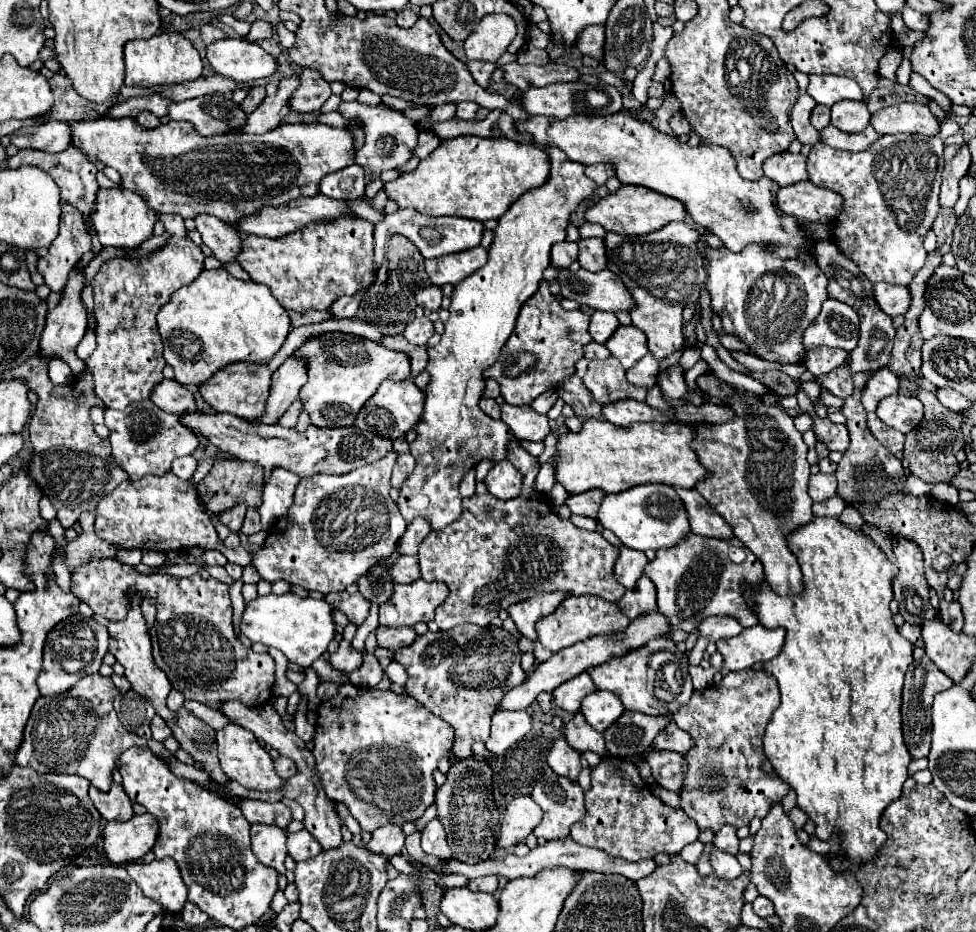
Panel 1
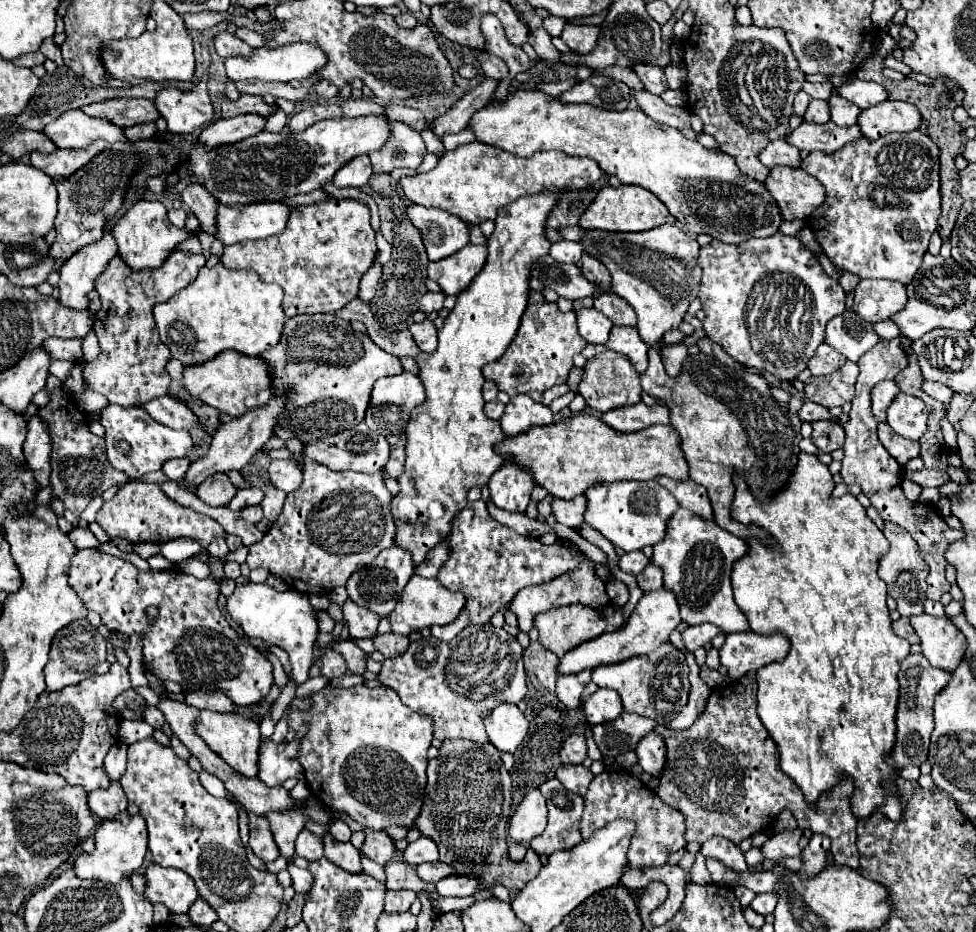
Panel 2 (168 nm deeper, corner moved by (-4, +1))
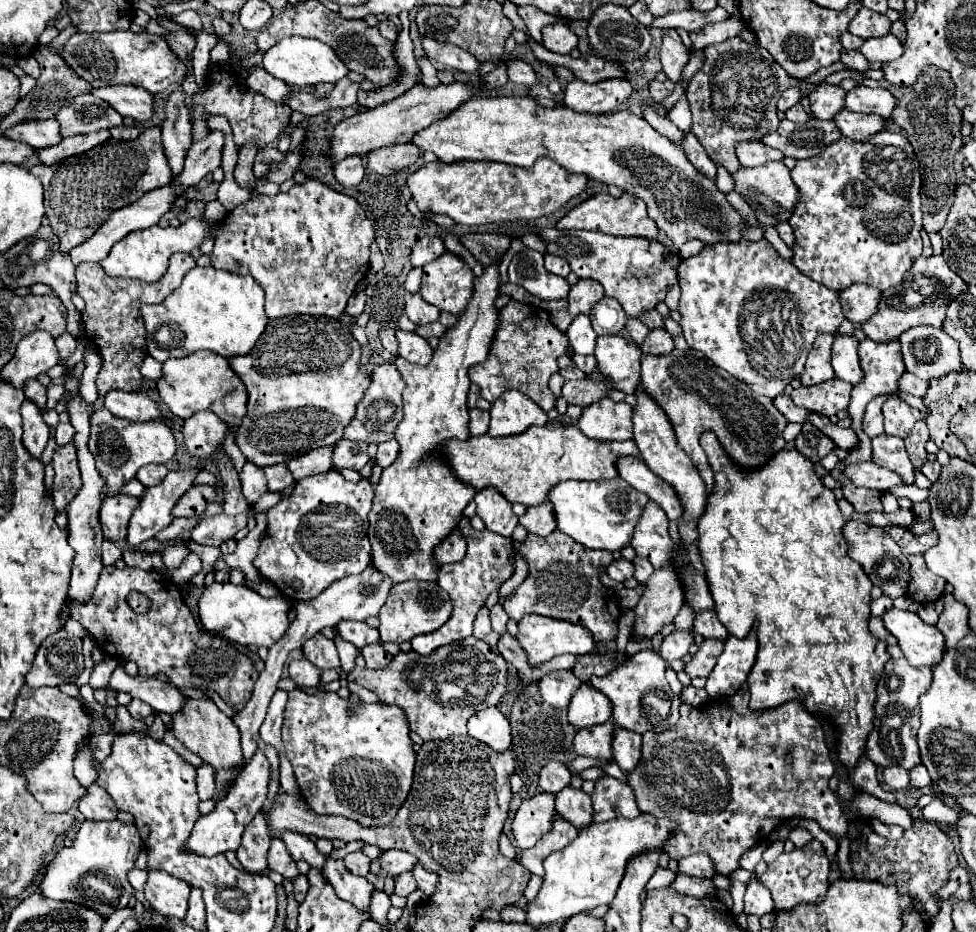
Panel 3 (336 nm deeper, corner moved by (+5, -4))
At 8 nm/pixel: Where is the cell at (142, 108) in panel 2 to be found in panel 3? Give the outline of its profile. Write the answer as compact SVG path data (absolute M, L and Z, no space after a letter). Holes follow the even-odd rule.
M81 94L71 106L57 112L57 122L61 122L61 134L91 134L105 128L115 128L123 124L123 116L93 94Z

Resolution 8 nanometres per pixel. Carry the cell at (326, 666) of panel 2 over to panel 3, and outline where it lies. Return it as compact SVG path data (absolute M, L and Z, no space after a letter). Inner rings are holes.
M307 658L293 660L289 664L289 674L299 686L317 686L317 684L321 684L321 670L315 664L311 664Z

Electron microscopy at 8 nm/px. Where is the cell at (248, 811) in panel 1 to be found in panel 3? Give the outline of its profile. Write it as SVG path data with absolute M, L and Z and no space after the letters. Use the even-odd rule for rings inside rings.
M279 836L271 838L271 848L269 848L269 870L279 872L285 878L295 878L299 874L295 860L291 858L291 854L287 852L285 842L281 842Z

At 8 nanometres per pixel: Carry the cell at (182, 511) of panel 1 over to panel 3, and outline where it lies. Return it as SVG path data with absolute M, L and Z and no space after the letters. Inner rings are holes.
M117 494L103 500L99 510L99 522L105 540L115 544L127 544L129 520L137 506L139 506L139 498L127 494Z

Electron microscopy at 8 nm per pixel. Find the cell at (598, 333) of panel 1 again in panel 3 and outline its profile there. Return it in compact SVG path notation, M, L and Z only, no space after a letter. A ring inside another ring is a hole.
M579 314L573 318L571 326L567 328L567 338L575 350L575 354L593 354L597 334L591 328L591 320L585 314Z

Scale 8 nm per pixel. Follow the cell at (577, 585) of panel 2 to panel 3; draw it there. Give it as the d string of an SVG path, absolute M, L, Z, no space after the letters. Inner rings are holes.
M555 530L549 536L529 534L517 552L521 552L527 558L529 576L505 600L503 608L507 616L519 622L519 618L525 614L541 614L587 626L595 642L605 642L609 652L605 656L579 656L573 674L577 674L577 678L583 682L589 682L591 676L605 676L609 674L609 670L621 664L627 658L615 658L615 634L621 608L617 606L615 594L599 582L599 570L607 566L613 560L613 556L607 550L589 550L587 546L581 546L579 542L563 534L561 530Z

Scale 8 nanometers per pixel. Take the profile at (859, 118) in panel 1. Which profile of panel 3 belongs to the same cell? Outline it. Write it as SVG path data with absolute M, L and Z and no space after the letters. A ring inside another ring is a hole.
M821 84L811 94L811 112L819 120L833 120L843 110L845 90L841 86Z

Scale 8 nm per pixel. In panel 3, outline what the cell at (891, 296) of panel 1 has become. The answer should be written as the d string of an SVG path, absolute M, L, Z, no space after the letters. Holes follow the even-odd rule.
M853 284L839 296L843 314L855 326L865 324L877 310L881 302L881 290L875 290L869 284Z

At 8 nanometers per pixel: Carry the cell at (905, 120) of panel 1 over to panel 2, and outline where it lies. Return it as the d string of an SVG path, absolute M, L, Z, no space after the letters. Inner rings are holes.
M884 101L858 115L858 125L862 129L862 135L868 139L880 139L886 133L894 131L908 133L918 129L920 123L922 117L918 109L902 101Z

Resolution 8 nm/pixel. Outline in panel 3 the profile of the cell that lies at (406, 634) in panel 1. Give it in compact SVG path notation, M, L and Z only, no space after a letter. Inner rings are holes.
M375 642L375 644L369 644L361 650L361 654L365 656L365 662L367 662L367 668L371 670L379 670L383 668L387 662L391 662L391 654L381 646L381 642Z

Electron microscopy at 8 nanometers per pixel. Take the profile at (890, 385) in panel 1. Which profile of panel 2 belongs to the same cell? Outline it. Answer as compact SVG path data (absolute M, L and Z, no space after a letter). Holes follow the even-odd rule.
M880 381L872 389L872 413L874 413L876 421L886 421L886 409L890 407L890 403L898 395L898 391L900 389L894 381Z

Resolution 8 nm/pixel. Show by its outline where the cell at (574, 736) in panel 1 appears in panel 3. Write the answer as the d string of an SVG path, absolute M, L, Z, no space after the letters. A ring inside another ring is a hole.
M551 760L549 764L543 766L541 770L541 778L539 778L539 786L549 792L549 794L557 794L559 790L563 790L567 784L571 782L571 772L567 768L567 764Z

